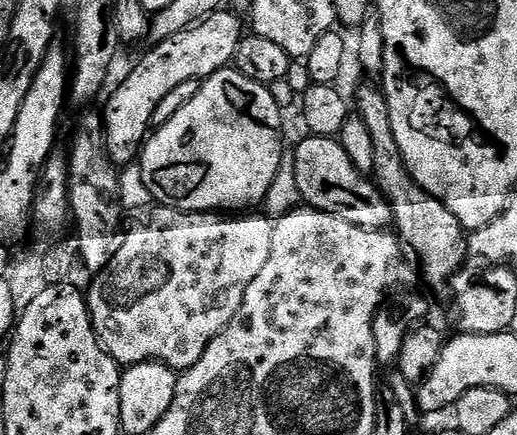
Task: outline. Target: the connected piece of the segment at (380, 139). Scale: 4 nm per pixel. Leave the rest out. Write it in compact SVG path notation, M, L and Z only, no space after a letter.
M365 81L365 84L358 89L355 115L363 121L363 125L367 125L371 133L371 145L375 145L375 161L371 175L378 189L385 194L385 200L391 205L396 234L412 254L413 251L417 254L417 259L421 262L419 275L422 275L435 290L441 291L444 287L446 290L451 273L458 270L463 263L461 253L463 255L467 249L465 228L461 226L455 213L451 213L451 209L443 205L441 199L431 197L431 193L424 191L413 180L413 174L410 173L399 145L395 141L389 106L385 100L385 92L380 86Z

